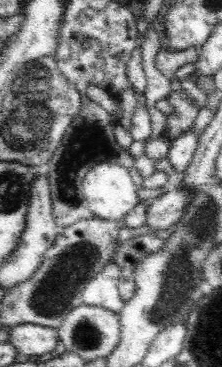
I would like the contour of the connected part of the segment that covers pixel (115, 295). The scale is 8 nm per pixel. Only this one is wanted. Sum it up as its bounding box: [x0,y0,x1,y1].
[82,263,124,315]

